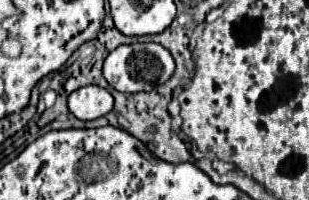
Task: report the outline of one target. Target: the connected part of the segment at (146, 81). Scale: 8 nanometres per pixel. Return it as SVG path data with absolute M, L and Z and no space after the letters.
M133 43L117 47L115 51L111 51L111 55L107 55L103 65L103 75L107 83L123 93L151 91L155 85L169 81L173 71L175 71L175 61L171 53L159 43Z

